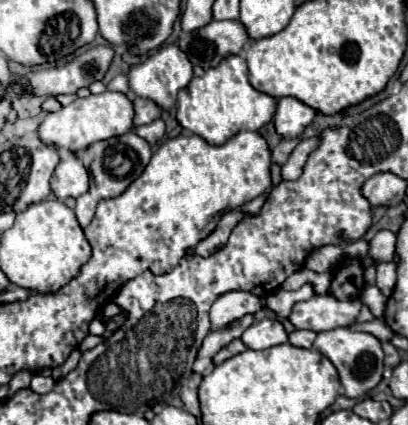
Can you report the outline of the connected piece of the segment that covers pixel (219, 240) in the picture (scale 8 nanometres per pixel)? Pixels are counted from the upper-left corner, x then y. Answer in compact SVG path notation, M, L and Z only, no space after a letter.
M228 211L228 213L224 213L224 217L218 221L216 229L214 229L214 231L204 239L204 241L200 241L200 243L192 249L194 255L208 257L208 255L216 253L218 249L222 249L222 247L226 245L228 237L230 237L232 227L234 227L242 217L244 217L244 215L242 215L240 211Z

